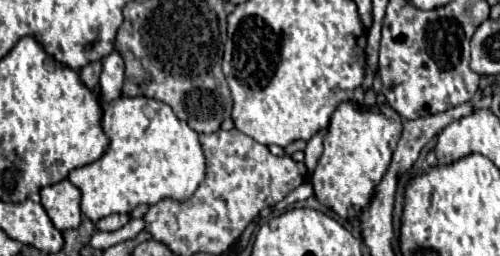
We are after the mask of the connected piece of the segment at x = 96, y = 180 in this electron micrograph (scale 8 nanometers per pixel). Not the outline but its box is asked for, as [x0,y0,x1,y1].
[68,97,206,223]

